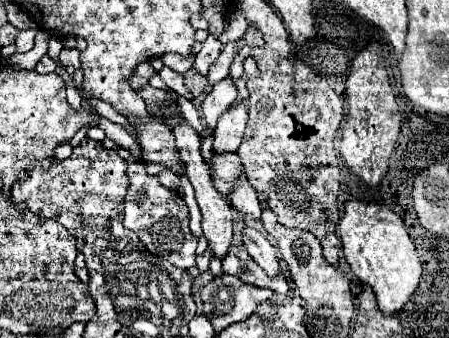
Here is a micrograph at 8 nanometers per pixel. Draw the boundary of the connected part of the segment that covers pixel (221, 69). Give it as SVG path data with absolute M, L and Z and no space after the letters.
M235 42L227 44L223 48L223 52L219 54L219 58L209 66L209 76L207 78L209 78L211 84L215 84L215 82L219 82L219 80L223 80L223 78L229 76L229 66L231 66L237 50L239 50L239 46Z

